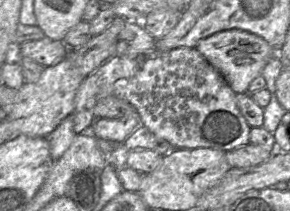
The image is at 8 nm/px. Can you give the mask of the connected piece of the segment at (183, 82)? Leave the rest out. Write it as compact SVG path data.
M175 48L162 53L112 56L85 77L74 99L74 132L86 132L95 122L94 108L99 100L115 96L126 100L137 111L140 124L157 137L169 142L173 149L210 148L230 151L250 144L251 127L242 116L236 94L223 76L201 55L196 48Z

